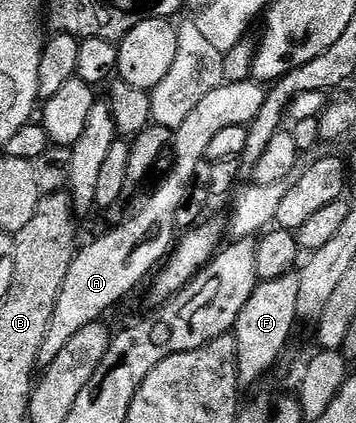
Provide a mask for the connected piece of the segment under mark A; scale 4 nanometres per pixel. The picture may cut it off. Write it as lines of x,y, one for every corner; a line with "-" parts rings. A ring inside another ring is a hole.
234,80
211,90
211,94
207,94
207,98
203,98
199,106
191,110
191,114
187,114
183,126
172,133
171,156
173,152
177,161
162,178
161,185
130,214
129,220
103,233
98,240
91,241
85,249
82,247
74,255
55,302
55,314
51,314
51,326
47,326
47,334
39,350
38,365
55,362
59,350
63,350
63,346
67,346
67,342
71,342
71,338
83,330
83,326
100,321
108,308
123,299
145,275
148,277
168,257
175,243
175,210
185,204
185,195
199,171
197,160
205,160
205,151
207,146
211,146
211,138
215,138
219,130
227,130
227,126
252,124
259,110
263,110
267,88
264,83
256,84
255,80

